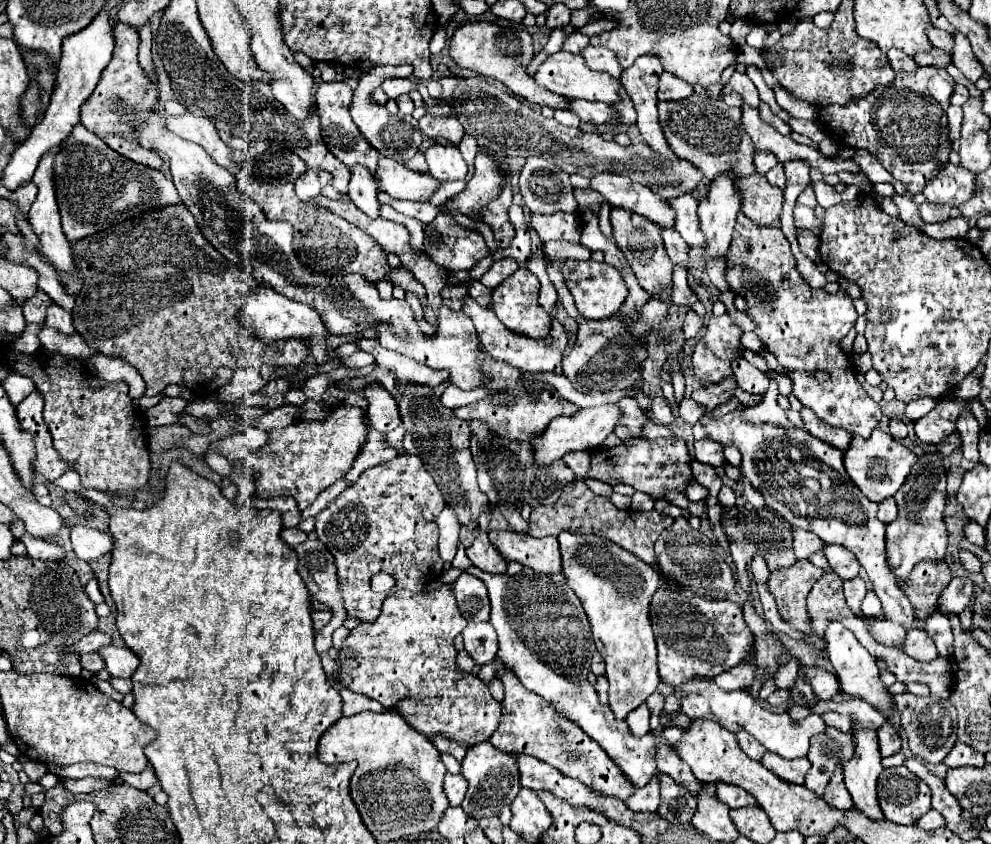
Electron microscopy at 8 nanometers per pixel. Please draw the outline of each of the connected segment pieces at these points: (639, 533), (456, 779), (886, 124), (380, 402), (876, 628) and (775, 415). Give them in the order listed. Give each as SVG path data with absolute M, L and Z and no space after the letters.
M576 479L576 481L572 481L572 485L566 485L566 487L564 487L562 499L560 499L558 503L554 503L554 505L550 505L550 507L538 505L538 507L532 509L530 519L528 519L528 533L530 533L532 537L546 537L546 535L554 535L554 537L556 537L560 531L570 531L570 533L594 533L594 535L600 535L600 537L606 537L606 539L614 541L616 545L624 547L626 551L630 551L632 555L636 555L638 559L642 559L644 563L648 563L650 567L654 567L654 569L658 571L658 567L656 567L654 543L656 543L658 535L660 535L666 527L670 527L672 523L674 523L674 519L672 519L670 515L658 513L656 509L652 509L652 511L640 511L640 513L634 511L634 517L632 517L630 511L620 511L620 509L616 509L608 497L594 495L582 479Z
M446 773L446 779L444 779L444 791L446 791L446 797L450 801L452 807L458 807L466 795L466 787L468 787L468 781L462 777L462 775L452 775L452 773Z
M918 67L914 73L898 73L886 87L874 89L868 97L852 105L821 107L826 133L838 137L838 143L874 153L884 169L892 173L910 195L922 193L928 179L948 163L952 143L948 139L946 109L954 91L954 79L936 67Z
M378 383L376 385L366 385L362 389L366 401L368 401L368 419L370 419L370 425L376 429L376 431L392 431L396 429L402 421L400 421L400 413L396 409L396 401L392 401L392 395L382 389Z
M886 619L872 621L868 629L872 635L876 635L876 641L880 641L882 645L898 647L898 649L900 649L900 641L904 641L904 635L906 635L904 627L900 627L898 623L886 621Z
M770 379L770 387L764 395L764 401L756 407L748 407L742 411L742 419L750 425L776 425L776 427L786 427L786 429L794 429L794 425L788 421L786 411L780 409L780 405L776 403L780 391L778 391L778 383L776 379Z

